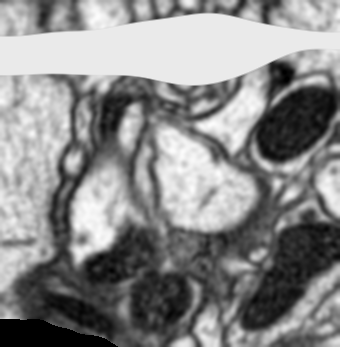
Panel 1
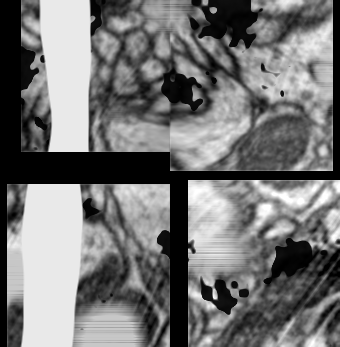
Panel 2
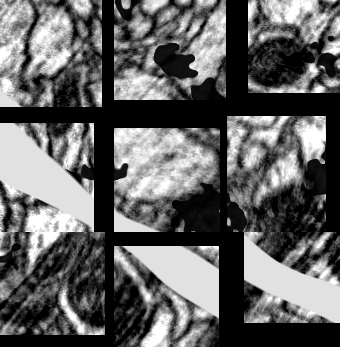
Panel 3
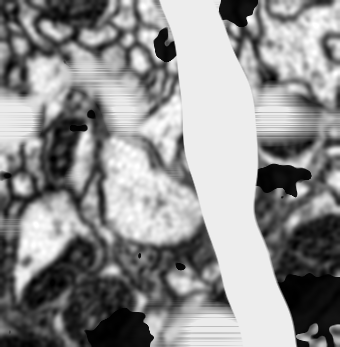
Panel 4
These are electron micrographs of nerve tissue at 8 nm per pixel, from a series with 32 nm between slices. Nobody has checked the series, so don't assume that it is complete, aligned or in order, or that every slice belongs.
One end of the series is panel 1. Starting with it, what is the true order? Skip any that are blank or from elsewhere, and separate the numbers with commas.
1, 4, 2, 3

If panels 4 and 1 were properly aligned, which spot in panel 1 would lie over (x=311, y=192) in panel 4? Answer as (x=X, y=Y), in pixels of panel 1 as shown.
(x=299, y=198)

